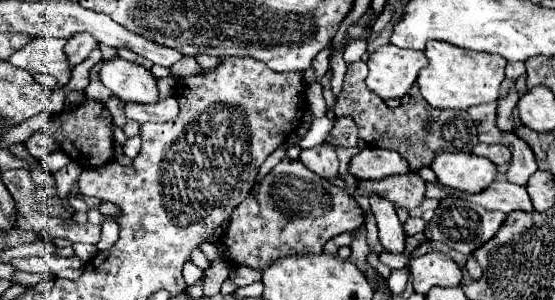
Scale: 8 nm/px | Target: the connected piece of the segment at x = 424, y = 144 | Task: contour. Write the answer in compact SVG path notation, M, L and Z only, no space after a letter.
M353 62L347 66L343 92L339 94L339 100L335 104L335 114L351 116L359 126L359 138L363 138L371 146L399 152L401 158L407 160L409 168L413 168L413 172L419 172L423 166L429 166L433 162L433 156L437 154L471 152L473 146L479 144L477 124L469 118L465 110L437 110L429 106L429 102L421 98L417 84L409 90L411 100L407 104L389 108L385 100L373 96L373 92L365 88L365 76L367 76L365 62Z

